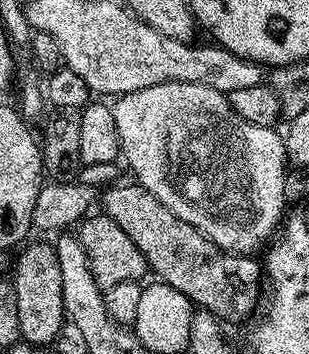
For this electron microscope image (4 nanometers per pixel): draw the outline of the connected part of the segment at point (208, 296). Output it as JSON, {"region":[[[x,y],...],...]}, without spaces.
{"region":[[[120,185],[104,190],[104,216],[119,223],[119,227],[131,235],[131,241],[145,256],[145,264],[157,276],[154,278],[158,282],[175,287],[175,291],[183,291],[194,306],[206,309],[226,322],[241,321],[252,315],[257,296],[263,293],[263,265],[260,260],[221,249],[191,227],[191,223],[183,223],[179,215],[159,203],[159,199],[142,185]]]}

